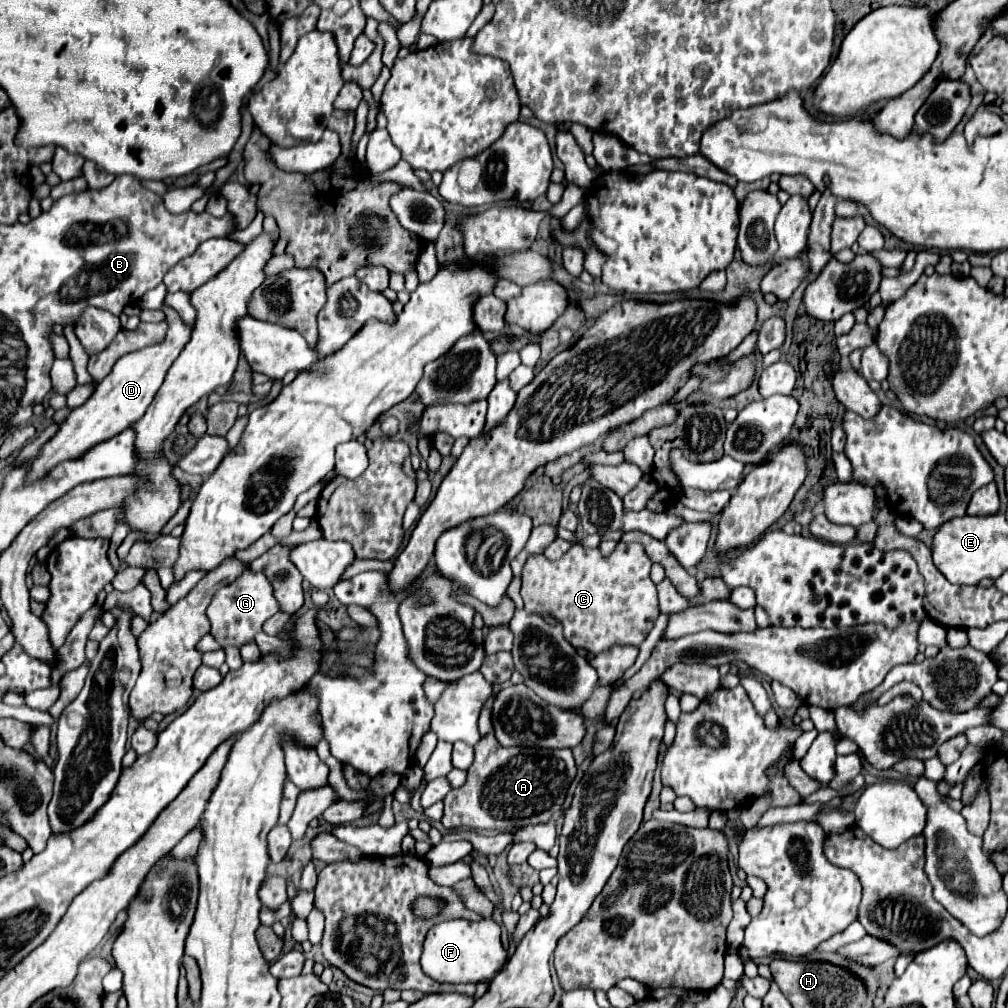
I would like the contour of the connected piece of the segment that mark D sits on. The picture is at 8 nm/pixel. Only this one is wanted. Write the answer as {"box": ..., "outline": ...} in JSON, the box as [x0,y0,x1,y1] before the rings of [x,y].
{"box":[25,303,191,483],"outline":[[[163,303],[163,311],[169,321],[169,331],[167,331],[165,339],[157,345],[127,353],[113,365],[113,371],[101,383],[97,383],[93,395],[81,407],[73,409],[71,415],[59,425],[57,433],[41,447],[39,455],[29,465],[25,483],[39,481],[57,463],[83,457],[89,449],[93,449],[95,445],[99,445],[103,441],[109,441],[111,437],[119,435],[125,429],[129,429],[133,425],[133,421],[139,421],[145,415],[157,389],[161,387],[161,383],[165,379],[167,369],[179,357],[181,349],[187,345],[189,335],[191,335],[191,329],[187,325],[183,325],[183,321],[175,309],[171,309],[167,303]]]}

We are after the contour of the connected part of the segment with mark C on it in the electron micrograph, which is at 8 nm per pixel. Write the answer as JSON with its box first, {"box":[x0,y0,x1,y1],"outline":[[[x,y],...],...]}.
{"box":[521,543,659,653],"outline":[[[579,543],[559,559],[549,561],[543,555],[533,555],[523,567],[523,587],[521,597],[527,611],[539,611],[549,621],[559,619],[563,623],[565,637],[589,653],[603,653],[613,645],[635,645],[639,647],[647,633],[653,629],[653,621],[659,617],[657,605],[657,587],[649,579],[651,561],[645,555],[645,549],[639,543],[617,543],[615,551],[609,557],[603,557],[599,549],[585,549]]]}

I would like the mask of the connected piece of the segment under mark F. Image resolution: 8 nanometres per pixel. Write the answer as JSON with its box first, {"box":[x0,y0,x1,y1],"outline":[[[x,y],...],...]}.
{"box":[421,919,507,983],"outline":[[[453,919],[437,923],[429,929],[423,945],[421,967],[423,971],[445,983],[481,983],[493,979],[507,963],[507,949],[501,943],[501,927],[493,919],[465,921]]]}

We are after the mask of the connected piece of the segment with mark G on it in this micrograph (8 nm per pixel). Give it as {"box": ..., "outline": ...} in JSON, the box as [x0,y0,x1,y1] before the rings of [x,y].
{"box":[207,571,279,647],"outline":[[[245,571],[231,585],[219,589],[207,609],[207,617],[211,621],[211,635],[221,647],[243,647],[251,643],[259,631],[263,631],[263,623],[279,611],[277,599],[273,597],[273,587],[269,585],[263,573]]]}

